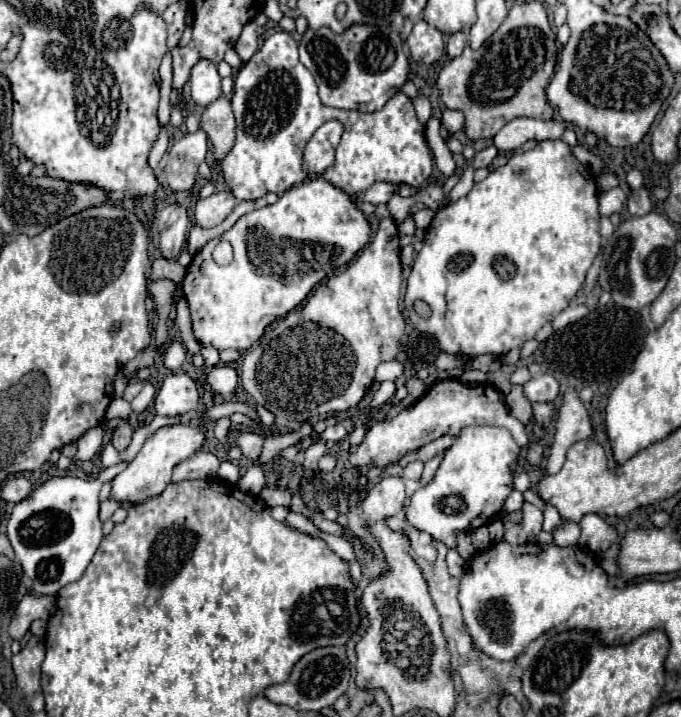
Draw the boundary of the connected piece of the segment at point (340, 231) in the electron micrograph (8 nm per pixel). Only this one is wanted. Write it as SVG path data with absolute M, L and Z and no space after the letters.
M315 177L305 179L301 185L285 191L277 203L243 215L227 233L219 237L233 245L233 261L229 265L221 267L213 261L211 251L219 239L211 239L199 253L195 253L191 265L187 267L181 287L191 311L193 337L201 345L213 345L219 351L249 349L261 339L269 323L285 317L309 295L309 291L319 281L325 279L325 275L349 263L353 255L369 241L369 231L371 227L367 217L357 209L355 203L351 203L351 197L325 179Z

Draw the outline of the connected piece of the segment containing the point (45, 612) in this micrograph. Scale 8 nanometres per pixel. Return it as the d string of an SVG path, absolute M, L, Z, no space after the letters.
M25 595L9 623L9 635L13 639L21 639L27 631L29 625L35 619L49 619L53 613L53 605L55 605L55 597L49 595Z

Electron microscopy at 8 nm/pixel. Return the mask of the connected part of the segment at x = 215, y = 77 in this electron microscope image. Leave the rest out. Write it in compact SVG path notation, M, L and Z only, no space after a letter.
M201 59L191 71L191 97L197 105L207 107L221 97L221 77L213 63Z

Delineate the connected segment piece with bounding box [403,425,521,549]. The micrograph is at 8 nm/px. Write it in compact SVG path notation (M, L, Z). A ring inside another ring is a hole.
M493 425L465 427L445 451L445 457L435 471L433 481L421 485L405 505L407 521L429 533L433 539L445 543L449 549L457 547L457 533L471 533L481 525L487 525L501 511L507 495L513 491L511 463L519 459L519 445L511 433Z

